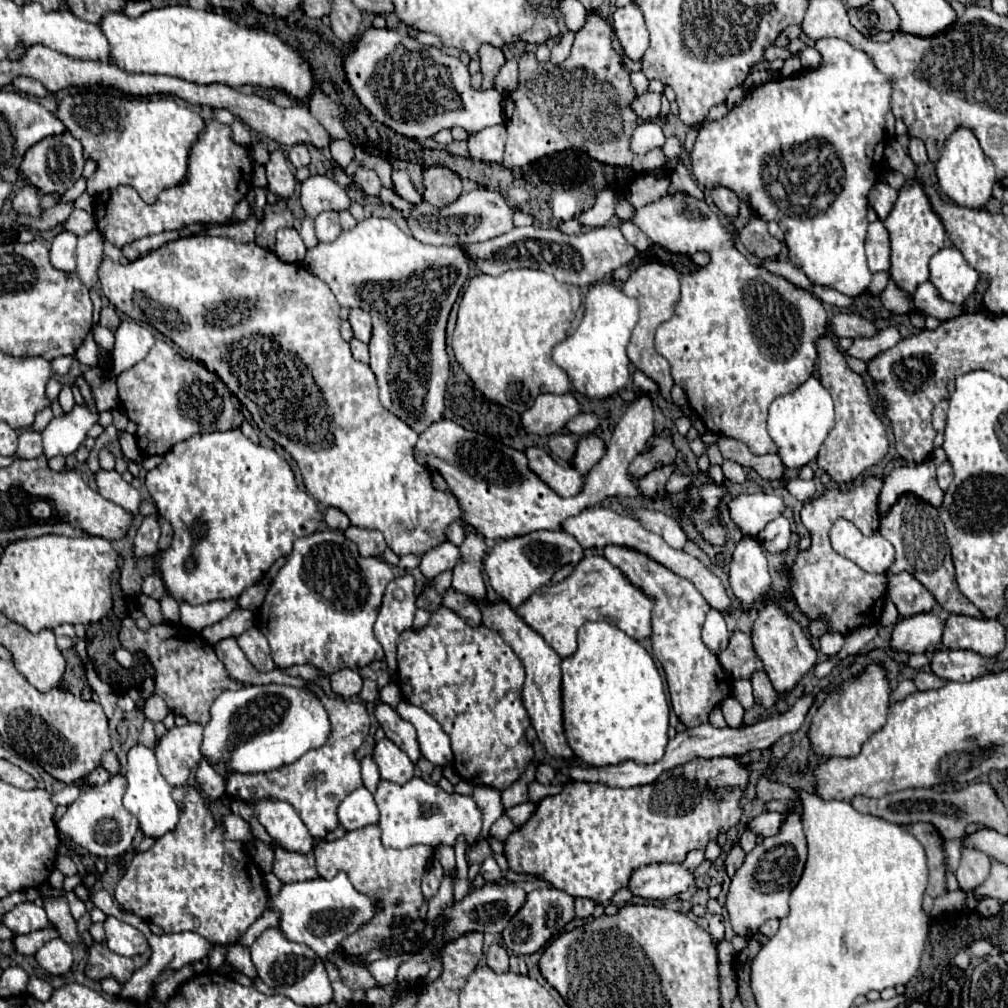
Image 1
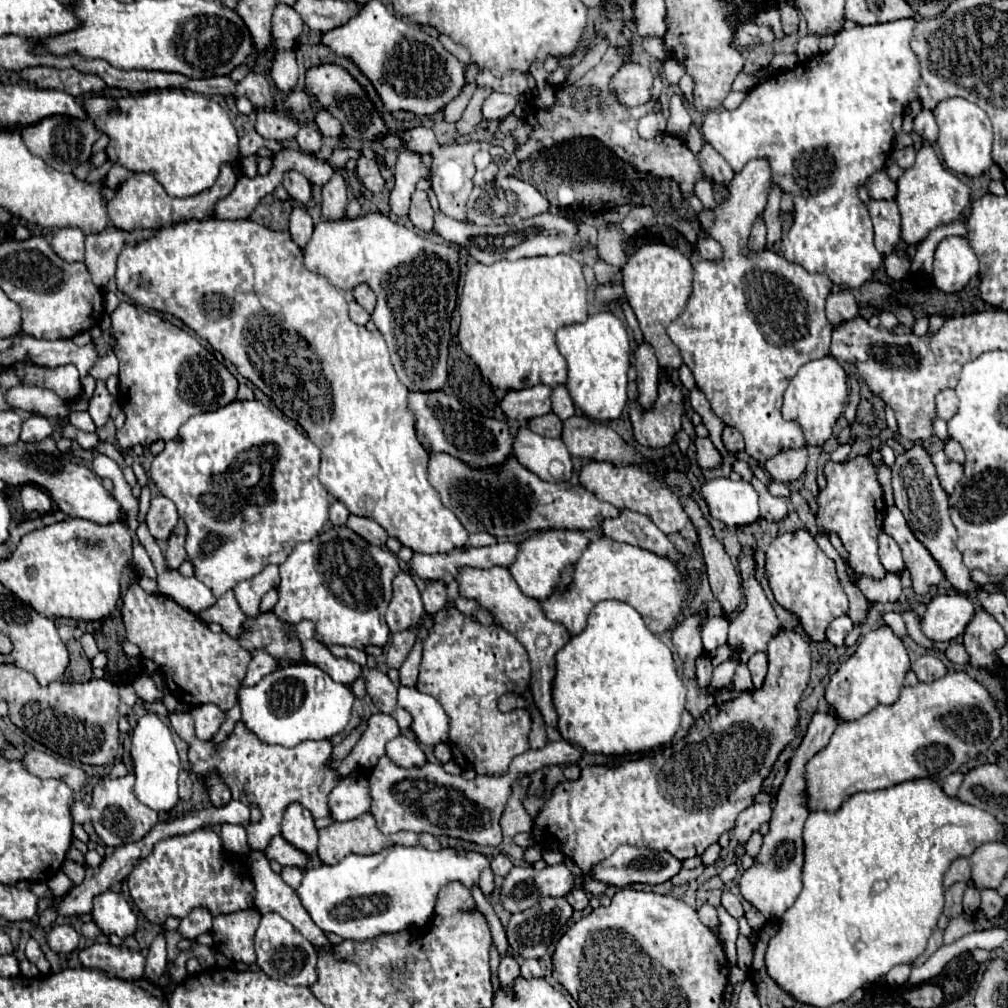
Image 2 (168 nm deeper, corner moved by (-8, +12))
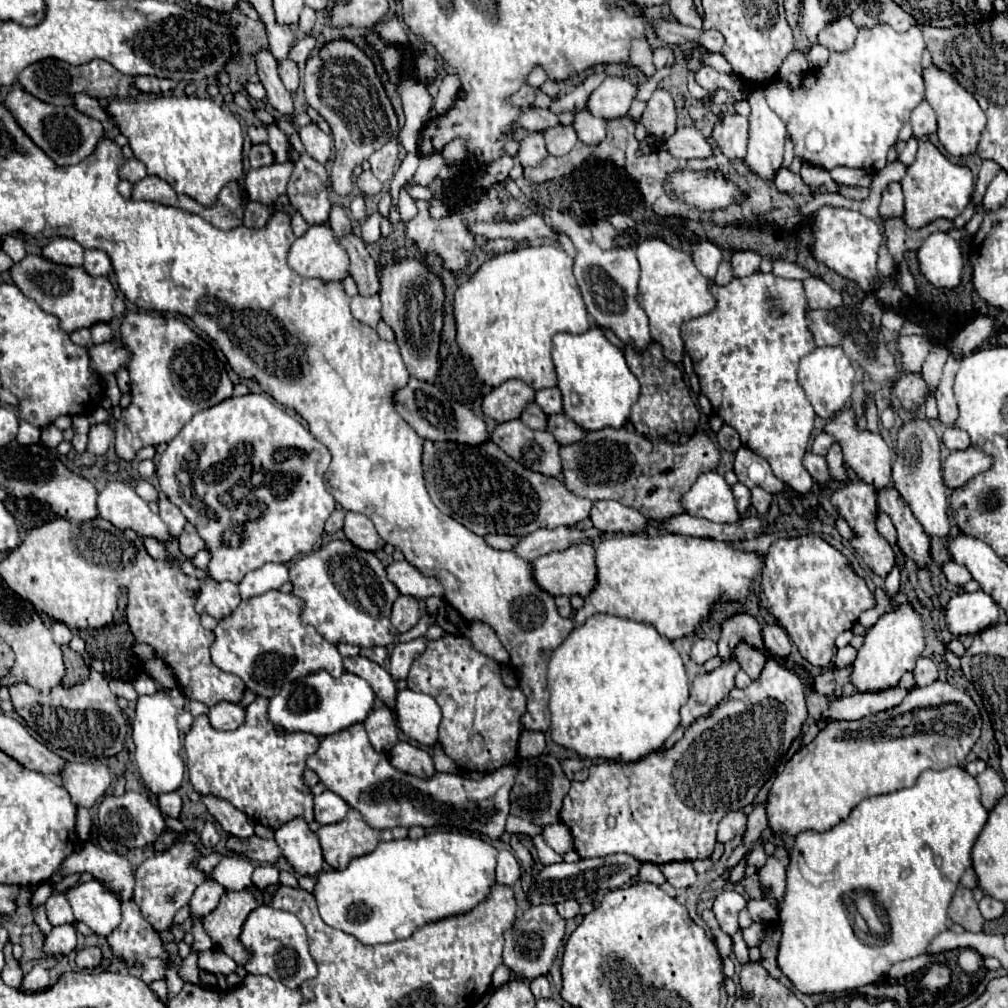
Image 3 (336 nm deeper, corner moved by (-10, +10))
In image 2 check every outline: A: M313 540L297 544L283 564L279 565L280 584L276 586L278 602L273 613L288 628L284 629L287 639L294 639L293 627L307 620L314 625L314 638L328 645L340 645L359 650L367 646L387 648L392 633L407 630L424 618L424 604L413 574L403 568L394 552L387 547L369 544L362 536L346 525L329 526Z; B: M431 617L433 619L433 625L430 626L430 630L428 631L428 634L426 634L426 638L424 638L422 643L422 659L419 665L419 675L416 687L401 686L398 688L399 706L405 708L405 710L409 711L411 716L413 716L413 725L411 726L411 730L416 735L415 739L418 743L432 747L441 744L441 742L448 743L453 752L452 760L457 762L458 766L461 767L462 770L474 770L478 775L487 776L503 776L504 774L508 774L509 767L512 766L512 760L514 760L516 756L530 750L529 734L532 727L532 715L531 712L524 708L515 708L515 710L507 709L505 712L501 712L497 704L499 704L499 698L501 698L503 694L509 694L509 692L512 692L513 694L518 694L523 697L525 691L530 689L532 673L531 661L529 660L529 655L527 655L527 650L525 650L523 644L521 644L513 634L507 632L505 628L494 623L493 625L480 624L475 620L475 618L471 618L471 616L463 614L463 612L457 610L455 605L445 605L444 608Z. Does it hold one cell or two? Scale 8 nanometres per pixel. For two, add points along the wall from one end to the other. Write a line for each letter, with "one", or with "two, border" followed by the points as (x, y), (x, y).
A: two, border (403, 568), (392, 579), (391, 596), (384, 613), (384, 620), (391, 633)
B: two, border (415, 687), (432, 695), (449, 717), (451, 726), (448, 729), (448, 742)

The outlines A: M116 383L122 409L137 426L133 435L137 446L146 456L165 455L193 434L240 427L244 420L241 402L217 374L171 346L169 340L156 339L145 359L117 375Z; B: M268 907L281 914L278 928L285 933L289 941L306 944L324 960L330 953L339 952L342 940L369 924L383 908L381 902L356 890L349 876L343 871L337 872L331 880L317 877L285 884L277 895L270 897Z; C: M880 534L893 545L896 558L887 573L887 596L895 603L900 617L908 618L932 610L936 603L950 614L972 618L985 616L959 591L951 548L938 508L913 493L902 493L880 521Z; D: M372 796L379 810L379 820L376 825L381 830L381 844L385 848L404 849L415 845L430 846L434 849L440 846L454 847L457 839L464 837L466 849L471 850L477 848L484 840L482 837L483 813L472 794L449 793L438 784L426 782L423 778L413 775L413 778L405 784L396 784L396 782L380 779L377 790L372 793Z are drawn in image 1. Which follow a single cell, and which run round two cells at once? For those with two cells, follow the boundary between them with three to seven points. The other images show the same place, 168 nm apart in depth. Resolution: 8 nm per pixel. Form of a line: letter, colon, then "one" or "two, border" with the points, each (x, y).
A: one
B: one
C: two, border (888, 573), (895, 574), (903, 570), (908, 571), (933, 596), (936, 602)
D: one

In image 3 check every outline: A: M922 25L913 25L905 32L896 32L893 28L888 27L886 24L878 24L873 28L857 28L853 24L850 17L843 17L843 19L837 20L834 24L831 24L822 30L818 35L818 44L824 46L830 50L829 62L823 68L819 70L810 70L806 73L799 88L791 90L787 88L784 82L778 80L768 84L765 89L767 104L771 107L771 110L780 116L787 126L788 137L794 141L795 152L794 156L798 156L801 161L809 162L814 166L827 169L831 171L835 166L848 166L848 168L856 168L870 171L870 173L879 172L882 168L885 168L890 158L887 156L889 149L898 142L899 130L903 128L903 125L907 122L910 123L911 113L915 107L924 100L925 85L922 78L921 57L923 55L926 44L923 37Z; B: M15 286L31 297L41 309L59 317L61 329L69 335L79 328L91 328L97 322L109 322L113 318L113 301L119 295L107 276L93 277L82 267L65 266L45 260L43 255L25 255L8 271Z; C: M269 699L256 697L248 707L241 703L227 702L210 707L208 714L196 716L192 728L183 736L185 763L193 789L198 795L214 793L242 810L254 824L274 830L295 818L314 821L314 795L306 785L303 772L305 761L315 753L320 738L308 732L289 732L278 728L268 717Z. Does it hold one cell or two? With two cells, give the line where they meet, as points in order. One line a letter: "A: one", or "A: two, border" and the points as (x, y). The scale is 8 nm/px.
A: two, border (859, 29), (853, 46), (849, 50), (832, 51), (830, 53)
B: one
C: two, border (246, 707), (243, 722), (232, 730), (214, 728), (209, 723), (207, 714)

